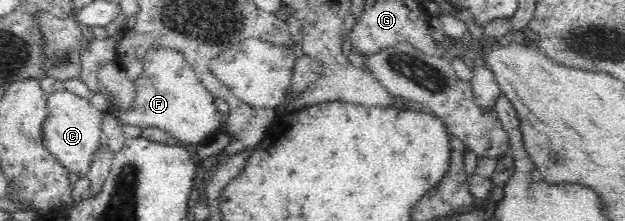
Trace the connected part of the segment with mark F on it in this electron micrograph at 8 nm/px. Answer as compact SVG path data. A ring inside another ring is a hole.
M153 48L144 60L143 73L134 79L137 97L131 109L119 110L118 121L140 128L159 128L189 144L204 144L219 132L225 116L215 107L215 98L200 82L181 52Z

